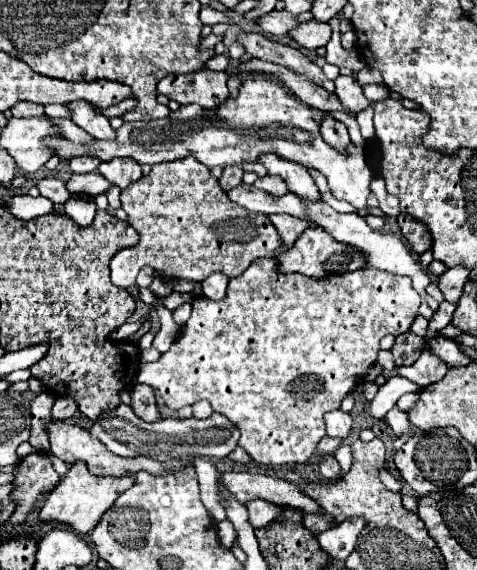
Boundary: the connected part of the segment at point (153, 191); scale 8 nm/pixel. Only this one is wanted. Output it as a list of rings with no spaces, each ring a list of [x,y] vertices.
[[[180,158],[174,162],[154,164],[148,176],[142,176],[132,186],[120,192],[120,200],[122,208],[128,214],[130,226],[140,234],[140,242],[136,246],[120,250],[120,254],[116,254],[110,262],[112,284],[120,288],[130,288],[144,266],[150,266],[160,274],[160,278],[168,280],[182,278],[190,282],[202,282],[212,272],[222,272],[228,278],[236,278],[250,266],[250,262],[258,258],[272,258],[282,246],[280,236],[276,234],[276,228],[272,226],[270,218],[230,202],[224,190],[220,188],[218,180],[210,174],[210,170],[194,158]]]

